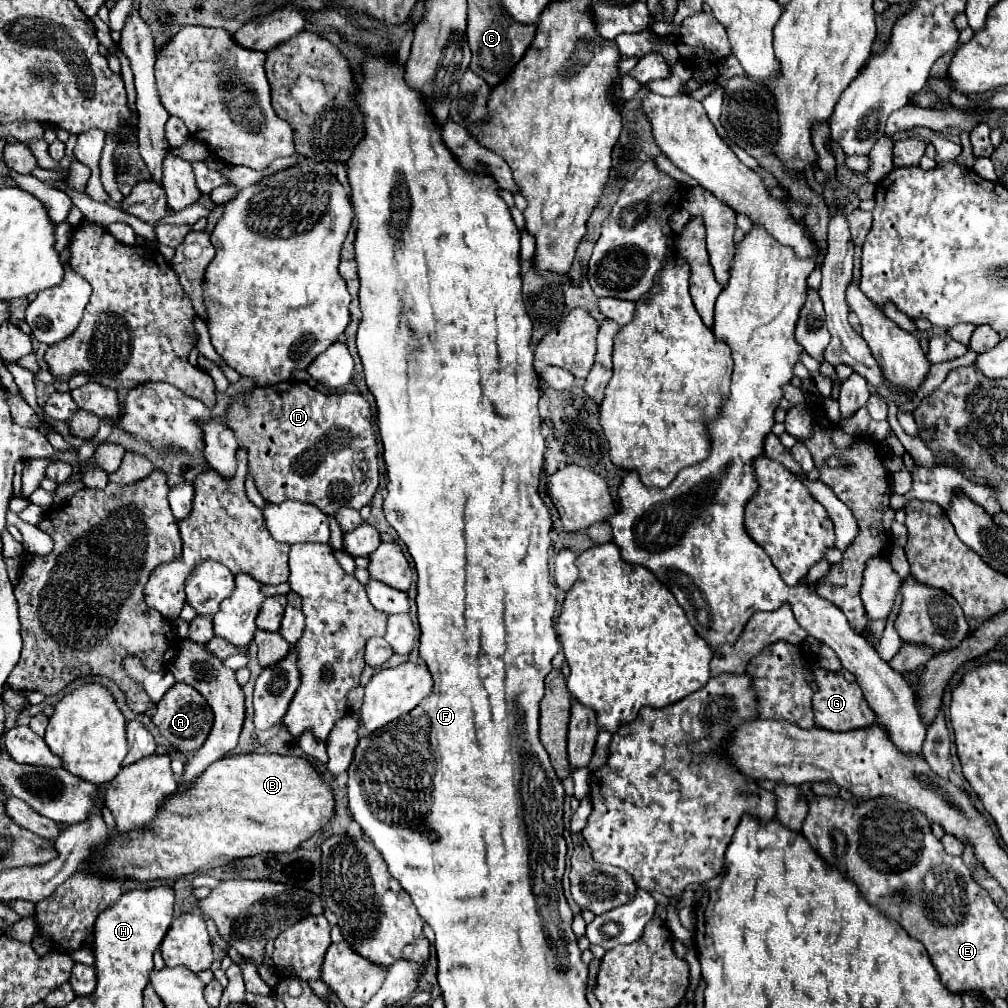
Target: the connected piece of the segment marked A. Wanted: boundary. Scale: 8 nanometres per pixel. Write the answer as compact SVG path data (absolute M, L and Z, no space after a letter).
M174 684L164 696L162 700L156 704L154 714L152 714L152 722L156 724L156 728L160 730L160 734L182 754L194 752L204 744L204 738L208 734L208 730L212 728L212 710L210 706L204 702L202 694L198 690L194 690L188 684Z

